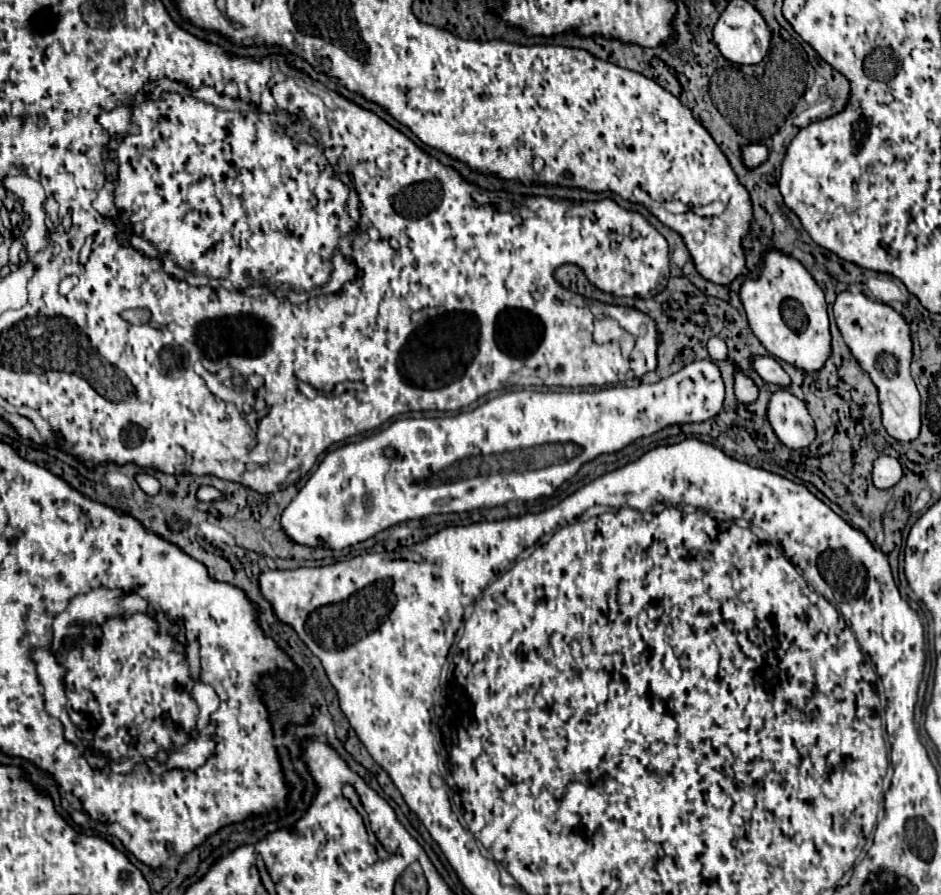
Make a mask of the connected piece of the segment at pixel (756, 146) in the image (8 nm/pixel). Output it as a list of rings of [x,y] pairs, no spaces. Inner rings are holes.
[[[752,143],[752,145],[744,147],[742,159],[748,167],[758,167],[760,163],[764,163],[768,159],[768,149],[762,143]]]

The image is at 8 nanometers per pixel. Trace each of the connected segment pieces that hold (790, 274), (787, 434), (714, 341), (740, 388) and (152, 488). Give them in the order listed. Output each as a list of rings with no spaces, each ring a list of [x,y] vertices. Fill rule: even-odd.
[[[768,251],[764,255],[760,277],[742,283],[740,299],[752,333],[774,357],[810,373],[824,369],[824,363],[832,355],[824,293],[796,259],[788,259],[788,255],[772,255],[772,251]]]
[[[780,389],[772,395],[768,405],[768,419],[778,439],[790,449],[804,449],[816,437],[814,421],[806,405],[786,389]]]
[[[712,337],[707,343],[707,350],[713,361],[728,361],[728,347],[720,337]]]
[[[734,365],[734,395],[742,405],[750,405],[758,399],[756,383],[748,375],[744,375],[744,371],[738,365]]]
[[[138,473],[136,475],[136,483],[140,485],[140,489],[148,495],[156,495],[158,491],[158,479],[152,477],[152,475],[144,475],[144,473]]]

